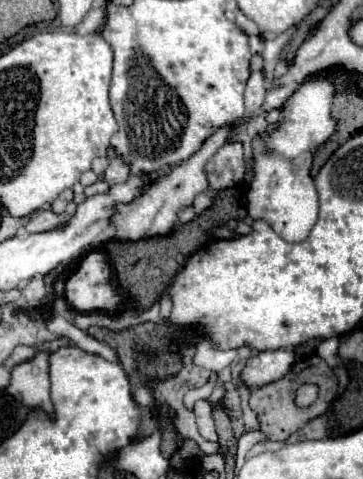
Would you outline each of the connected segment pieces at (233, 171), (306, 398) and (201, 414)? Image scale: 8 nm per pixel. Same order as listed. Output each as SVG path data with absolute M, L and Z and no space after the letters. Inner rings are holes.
M226 142L206 164L206 174L212 190L232 188L244 178L246 162L240 142Z
M314 384L300 386L298 394L296 394L296 404L298 406L310 406L316 400L316 394L318 394L318 388Z
M198 400L194 404L194 414L196 414L196 424L200 434L208 440L208 442L216 442L216 430L214 430L214 422L212 422L212 410L210 404L206 400Z

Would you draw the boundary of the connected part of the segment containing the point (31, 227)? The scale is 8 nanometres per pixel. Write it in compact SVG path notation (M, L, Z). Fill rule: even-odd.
M40 210L34 216L30 216L26 230L28 232L48 232L50 228L62 228L64 224L66 224L64 216L58 216L52 210Z

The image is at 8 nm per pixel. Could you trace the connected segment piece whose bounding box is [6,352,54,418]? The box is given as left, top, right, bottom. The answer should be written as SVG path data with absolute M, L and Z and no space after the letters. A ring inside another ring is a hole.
M42 352L34 360L18 364L12 370L12 380L6 392L22 402L26 408L44 410L54 418L54 406L50 402L50 380L48 380L48 354Z

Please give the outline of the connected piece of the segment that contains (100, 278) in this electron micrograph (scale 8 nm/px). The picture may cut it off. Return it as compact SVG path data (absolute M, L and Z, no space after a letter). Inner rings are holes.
M90 252L82 260L78 272L68 278L68 282L66 282L66 300L78 312L90 312L90 310L114 312L114 310L118 310L118 306L122 302L122 292L112 284L110 262L102 252Z

